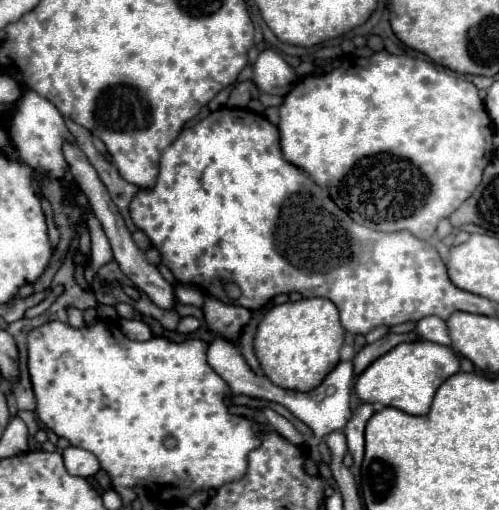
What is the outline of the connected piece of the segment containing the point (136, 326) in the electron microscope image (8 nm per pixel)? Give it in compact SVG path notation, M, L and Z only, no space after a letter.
M120 320L120 326L122 326L122 332L130 338L130 340L150 340L152 338L152 332L148 328L146 322L142 320Z

